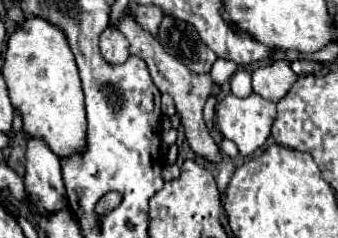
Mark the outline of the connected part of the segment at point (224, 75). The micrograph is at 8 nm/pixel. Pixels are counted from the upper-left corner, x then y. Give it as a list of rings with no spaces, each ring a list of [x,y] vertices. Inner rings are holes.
[[[218,59],[210,71],[212,79],[222,85],[224,81],[228,81],[232,75],[234,75],[234,63],[232,61],[226,61],[226,59]]]

